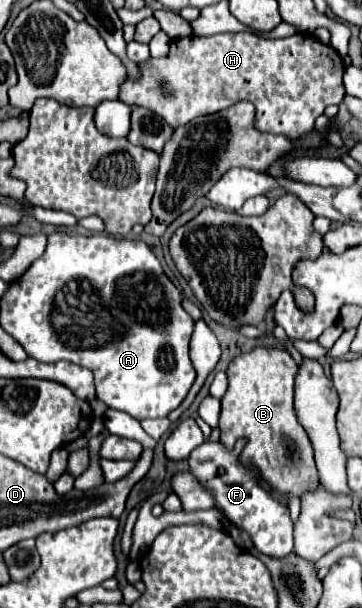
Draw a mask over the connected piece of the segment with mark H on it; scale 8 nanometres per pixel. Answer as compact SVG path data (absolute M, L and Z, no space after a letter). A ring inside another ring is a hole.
M225 32L213 36L179 38L171 42L171 52L167 58L151 58L151 62L141 64L141 72L141 80L133 82L131 78L127 78L127 82L123 82L119 100L125 104L137 104L155 110L155 114L163 116L163 120L173 128L183 126L197 116L225 110L237 100L249 100L255 104L255 126L261 132L299 138L313 128L315 118L323 114L329 104L341 104L345 96L345 66L341 56L331 46L305 32L297 32L287 38L263 38L253 32ZM161 88L169 90L171 94L165 96Z

